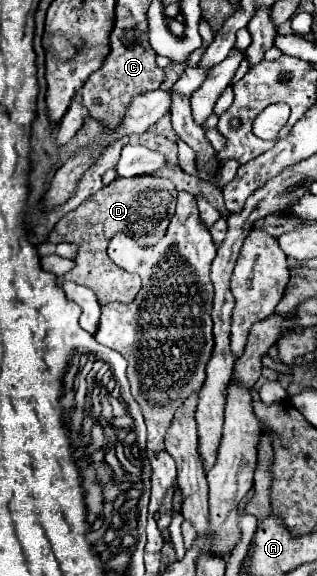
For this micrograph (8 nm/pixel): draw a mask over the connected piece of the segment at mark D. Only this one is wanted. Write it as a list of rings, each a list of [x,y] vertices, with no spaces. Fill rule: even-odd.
[[[134,176],[134,178],[116,178],[110,186],[104,186],[94,194],[94,198],[86,200],[82,206],[74,208],[54,226],[48,240],[52,244],[58,242],[76,242],[80,246],[78,256],[74,258],[76,266],[64,274],[64,280],[90,286],[100,306],[108,302],[132,302],[140,290],[138,274],[130,274],[122,268],[112,268],[112,260],[106,252],[108,242],[116,232],[126,232],[132,238],[162,238],[166,234],[166,226],[174,216],[174,198],[176,188],[168,178],[158,176]]]

